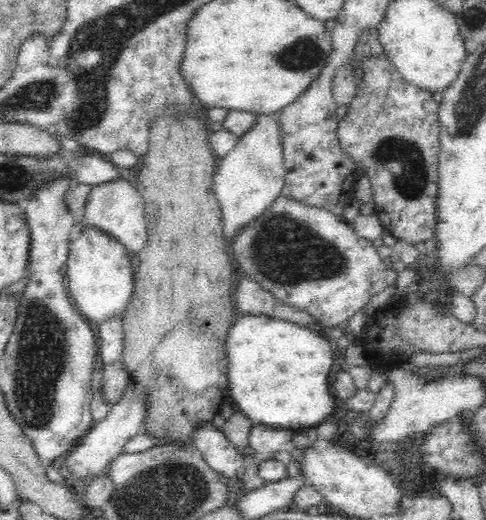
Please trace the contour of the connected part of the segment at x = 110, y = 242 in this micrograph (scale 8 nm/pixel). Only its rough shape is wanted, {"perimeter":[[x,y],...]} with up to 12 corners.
{"perimeter":[[85,225],[68,241],[67,285],[95,326],[133,293],[131,254]]}

